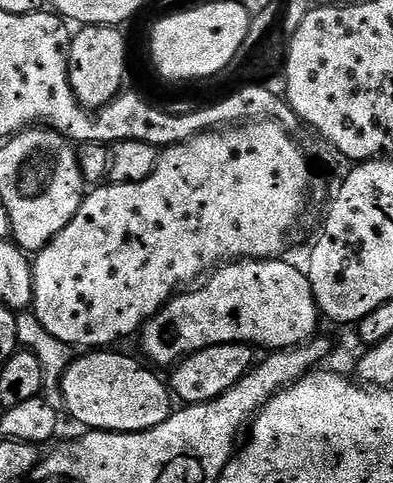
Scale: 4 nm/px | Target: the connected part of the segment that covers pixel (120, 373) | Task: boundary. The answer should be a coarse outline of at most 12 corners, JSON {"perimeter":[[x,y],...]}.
{"perimeter":[[75,356],[61,404],[90,431],[139,433],[172,412],[149,364]]}

